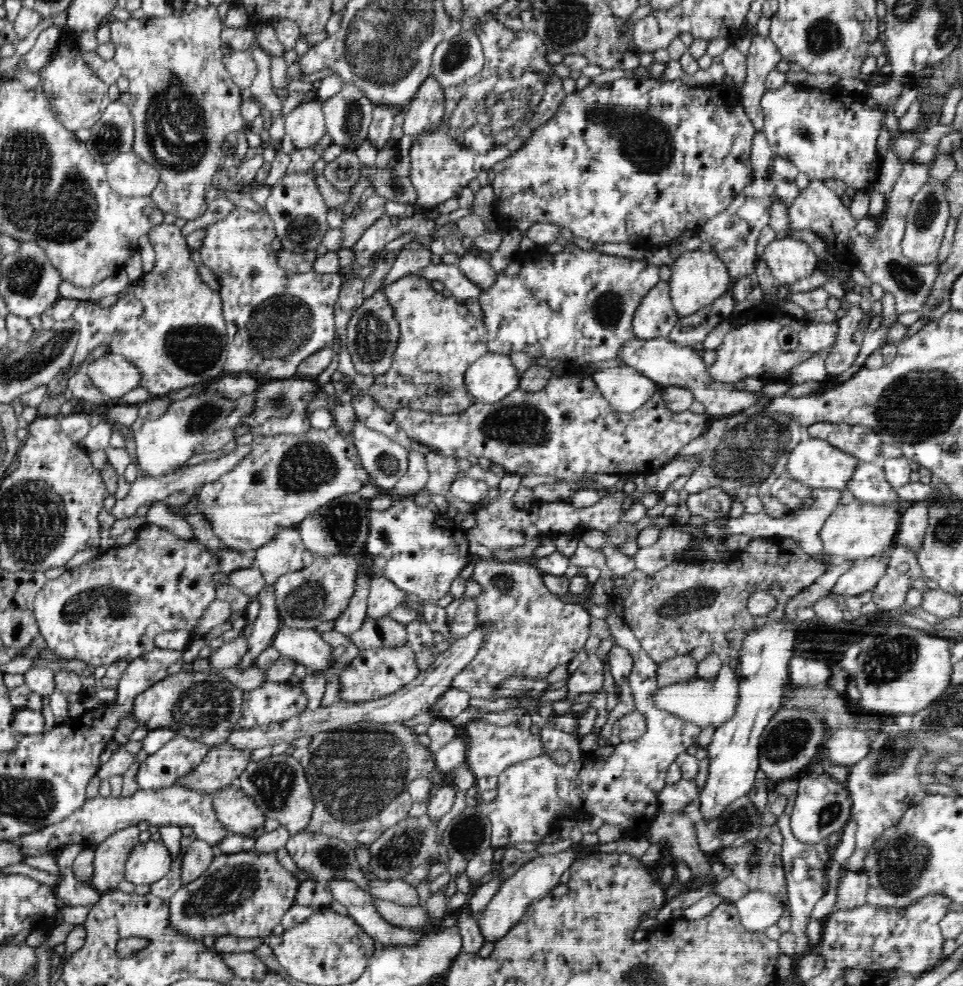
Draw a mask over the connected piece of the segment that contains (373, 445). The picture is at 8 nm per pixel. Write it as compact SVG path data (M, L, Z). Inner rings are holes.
M358 419L352 424L352 438L358 449L363 468L370 472L371 483L384 489L392 489L408 470L408 450L401 443L394 442L378 431L366 428Z

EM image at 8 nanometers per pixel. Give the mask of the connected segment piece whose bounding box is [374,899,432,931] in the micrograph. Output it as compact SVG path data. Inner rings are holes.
M374 899L374 905L384 920L394 926L406 927L411 931L416 931L416 928L422 926L432 926L432 919L428 917L426 909L420 905L402 906L380 899Z

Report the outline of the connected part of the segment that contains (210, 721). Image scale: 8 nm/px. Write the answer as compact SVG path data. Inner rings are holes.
M182 670L156 681L133 699L131 714L139 725L146 726L149 731L170 729L175 735L216 748L226 744L232 732L238 728L243 690L222 675Z

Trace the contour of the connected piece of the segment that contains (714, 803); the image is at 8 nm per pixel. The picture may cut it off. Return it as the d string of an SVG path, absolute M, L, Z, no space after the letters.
M772 622L760 630L749 629L744 634L744 644L740 646L738 656L740 666L738 666L738 670L735 670L736 675L740 677L736 712L728 722L724 722L722 726L715 729L711 744L707 747L710 758L710 767L707 771L708 780L706 780L704 788L700 789L697 799L700 801L700 814L704 821L713 822L720 819L728 806L731 806L741 796L753 791L754 780L759 769L760 738L763 736L766 725L780 710L786 684L790 684L788 665L790 658L793 657L794 642L796 642L796 628L792 628L786 622Z

